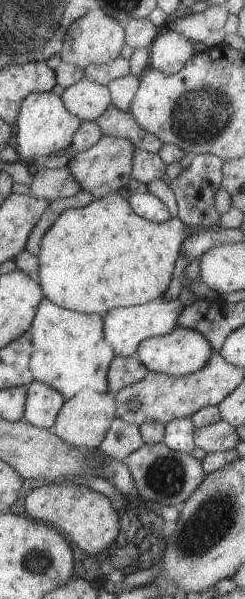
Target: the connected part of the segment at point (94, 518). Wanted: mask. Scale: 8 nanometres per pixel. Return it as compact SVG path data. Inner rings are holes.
M50 482L48 485L29 490L23 498L25 516L55 527L87 555L97 555L105 551L119 533L117 529L119 512L113 510L106 496L84 486Z

